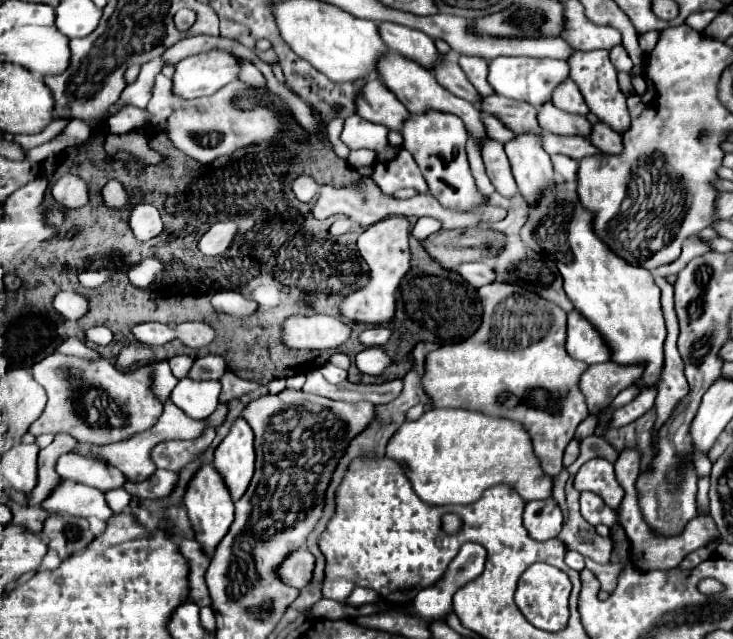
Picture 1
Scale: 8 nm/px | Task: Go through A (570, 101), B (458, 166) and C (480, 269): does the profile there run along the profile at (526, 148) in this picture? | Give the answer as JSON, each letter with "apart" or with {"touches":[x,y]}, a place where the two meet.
{"A":"apart","B":"apart","C":"apart"}

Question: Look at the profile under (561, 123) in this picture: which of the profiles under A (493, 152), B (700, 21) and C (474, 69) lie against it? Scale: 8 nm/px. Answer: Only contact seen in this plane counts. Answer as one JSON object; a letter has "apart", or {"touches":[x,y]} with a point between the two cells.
{"A":"apart","B":"apart","C":"apart"}

